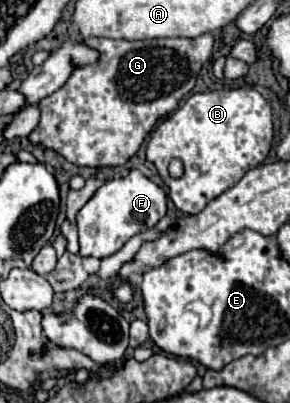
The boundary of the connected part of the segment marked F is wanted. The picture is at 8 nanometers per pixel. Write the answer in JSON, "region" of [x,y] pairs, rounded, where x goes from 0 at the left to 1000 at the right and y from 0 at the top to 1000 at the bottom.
{"region":[[[455,422],[434,442],[372,447],[331,481],[290,506],[262,536],[276,586],[276,635],[372,640],[407,625],[455,586],[531,566],[572,536],[566,471],[510,447],[483,422]]]}

